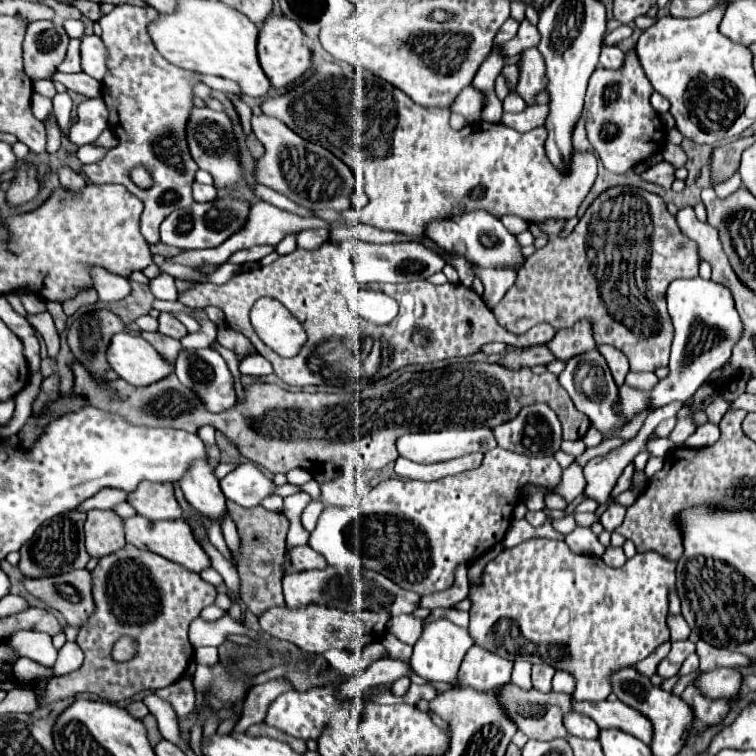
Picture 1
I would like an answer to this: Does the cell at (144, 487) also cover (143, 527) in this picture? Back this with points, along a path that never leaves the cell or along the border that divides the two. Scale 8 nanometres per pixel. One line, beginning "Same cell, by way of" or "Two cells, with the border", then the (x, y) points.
Two cells, with the border (136, 513), (140, 514), (141, 516), (145, 516), (145, 518), (149, 518), (149, 520), (154, 521), (170, 519), (174, 520), (182, 517)

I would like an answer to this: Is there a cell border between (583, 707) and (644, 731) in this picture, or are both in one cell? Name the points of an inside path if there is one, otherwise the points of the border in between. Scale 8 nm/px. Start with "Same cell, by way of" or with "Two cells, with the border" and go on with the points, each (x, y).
Same cell, by way of (614, 720)

